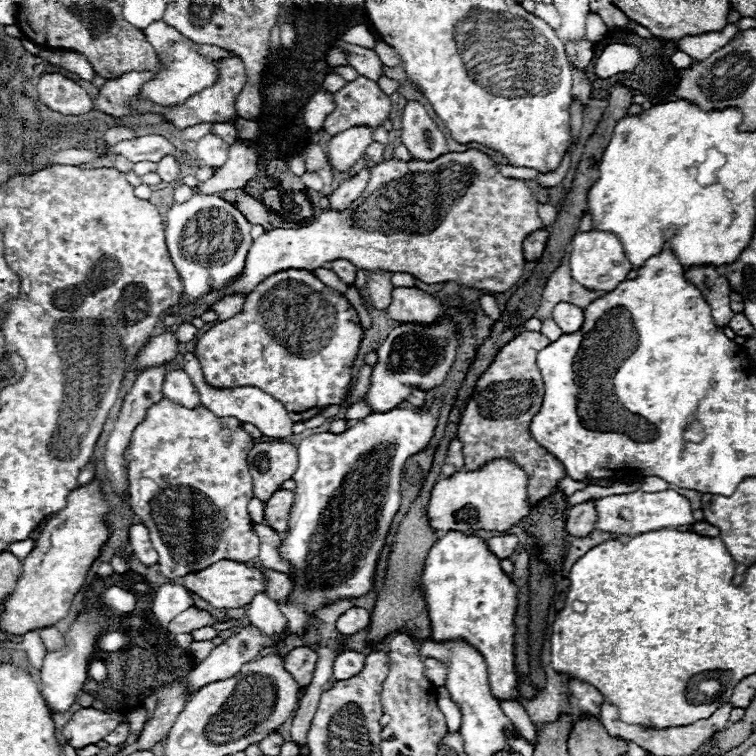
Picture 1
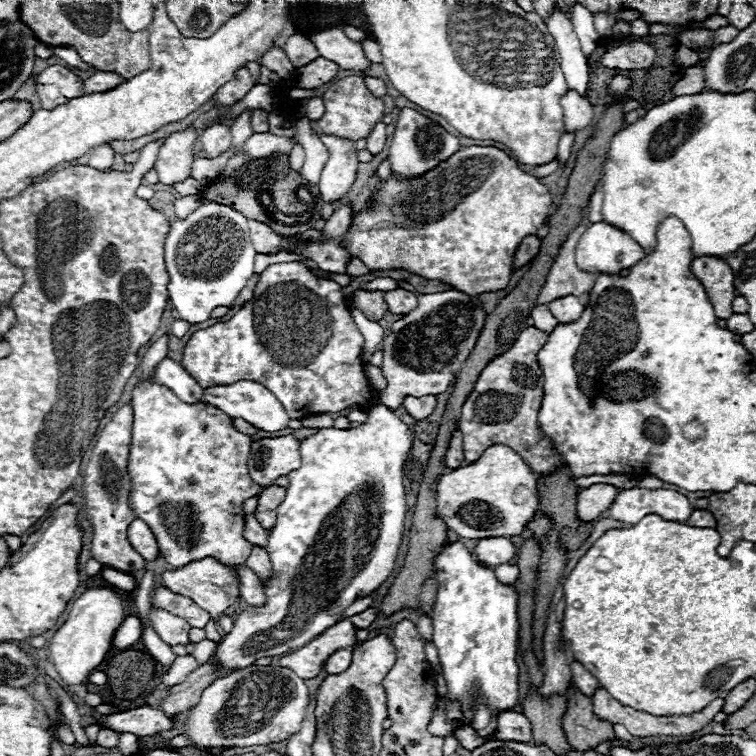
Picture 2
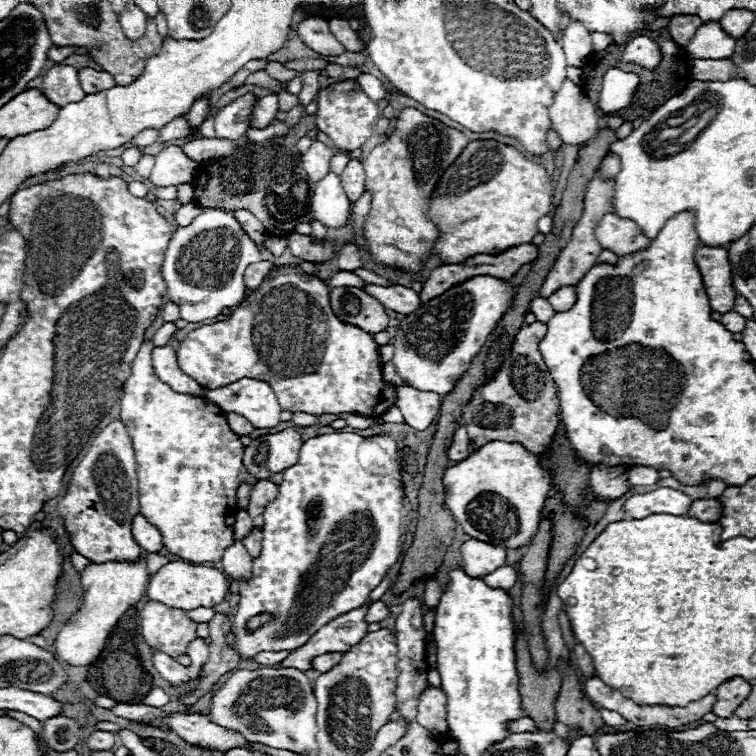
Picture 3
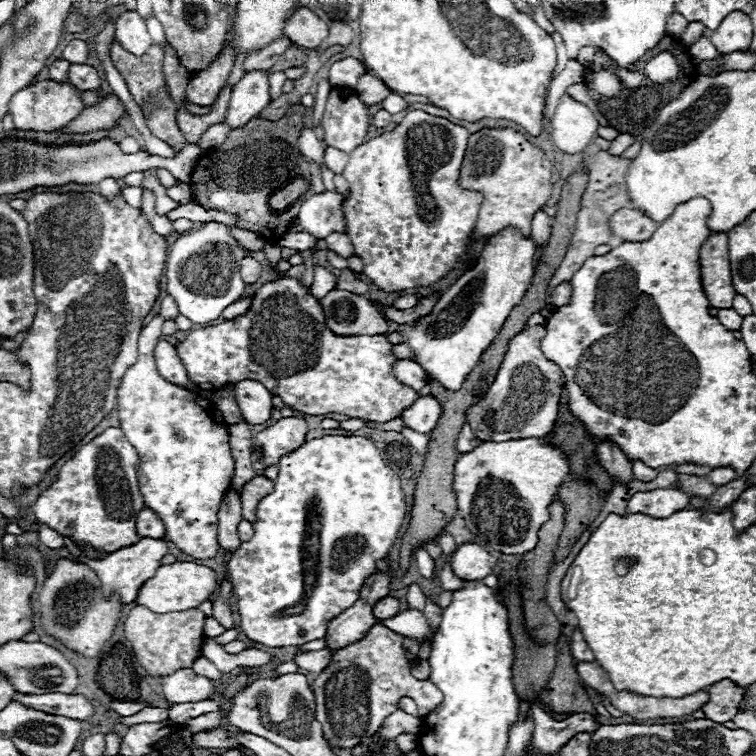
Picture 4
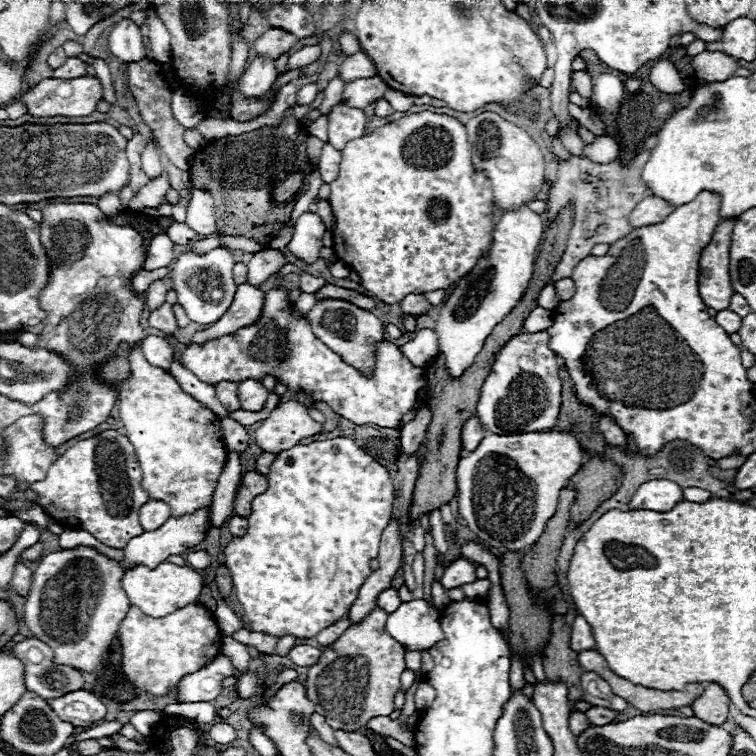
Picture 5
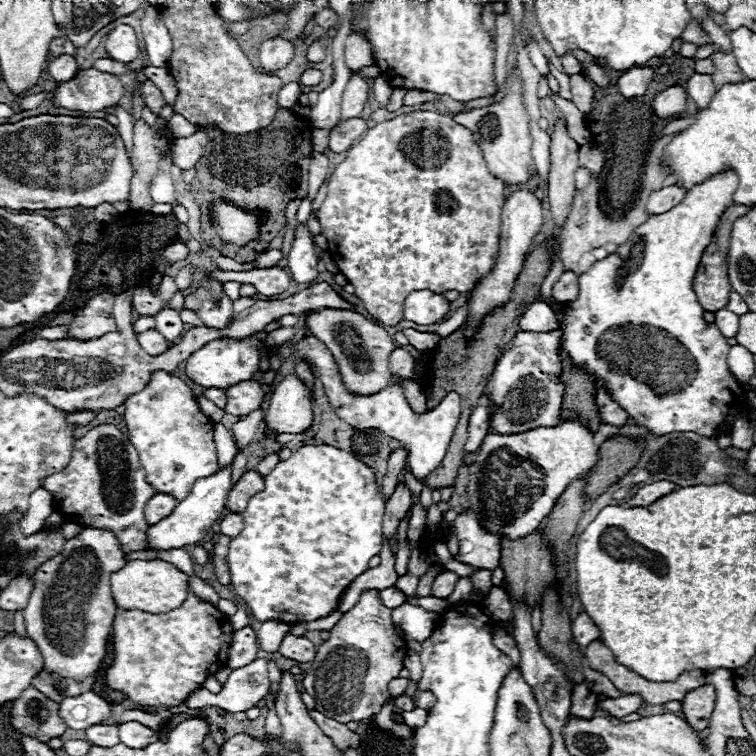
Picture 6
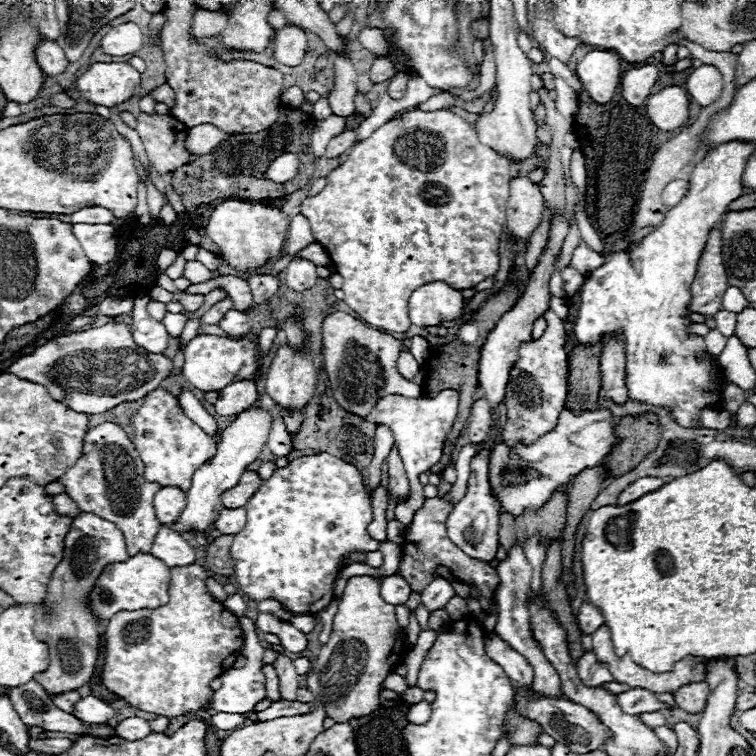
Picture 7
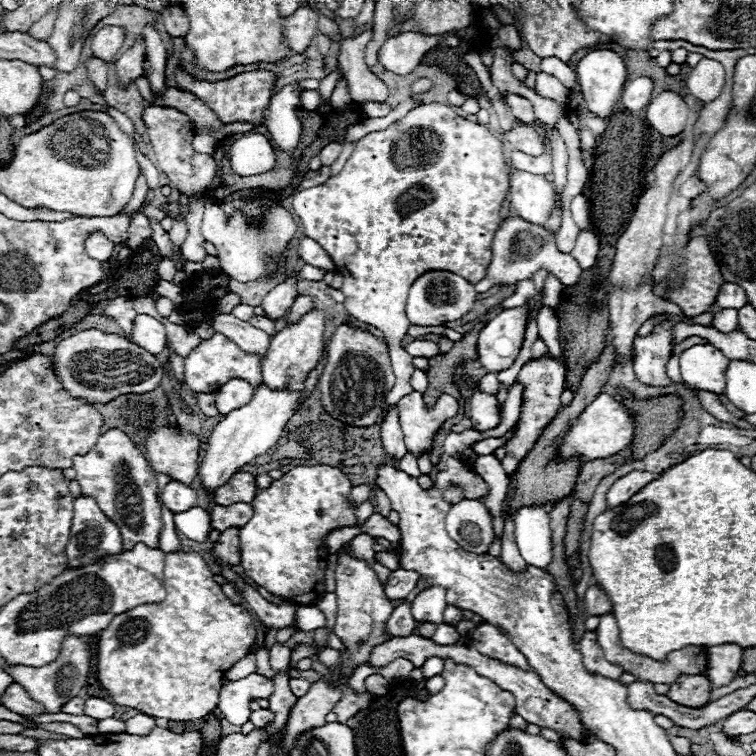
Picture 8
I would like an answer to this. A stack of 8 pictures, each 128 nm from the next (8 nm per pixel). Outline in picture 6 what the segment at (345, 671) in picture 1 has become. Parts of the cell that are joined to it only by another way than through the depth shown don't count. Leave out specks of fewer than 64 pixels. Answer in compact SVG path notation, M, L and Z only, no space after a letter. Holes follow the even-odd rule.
M286 634L278 652L282 656L298 660L298 662L312 662L314 656L316 656L316 646L308 638L304 638L304 636Z

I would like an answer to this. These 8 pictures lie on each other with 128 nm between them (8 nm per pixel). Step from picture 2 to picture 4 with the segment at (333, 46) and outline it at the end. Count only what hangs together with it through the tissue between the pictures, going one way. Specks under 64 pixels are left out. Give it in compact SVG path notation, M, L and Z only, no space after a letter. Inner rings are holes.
M296 8L294 14L284 24L284 36L294 44L306 48L318 48L320 42L328 36L328 26L308 8Z

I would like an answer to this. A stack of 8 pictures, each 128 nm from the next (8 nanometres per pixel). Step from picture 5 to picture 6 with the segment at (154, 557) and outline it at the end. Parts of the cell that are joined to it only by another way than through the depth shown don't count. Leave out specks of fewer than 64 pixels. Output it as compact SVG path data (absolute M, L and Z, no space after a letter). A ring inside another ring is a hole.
M232 466L226 468L218 468L210 478L198 478L198 482L194 482L192 492L174 508L174 512L164 518L162 522L150 526L148 530L148 538L150 538L150 548L180 548L180 546L188 546L188 544L196 544L200 542L212 528L212 524L220 518L220 512L226 504L226 496L228 490L232 486Z

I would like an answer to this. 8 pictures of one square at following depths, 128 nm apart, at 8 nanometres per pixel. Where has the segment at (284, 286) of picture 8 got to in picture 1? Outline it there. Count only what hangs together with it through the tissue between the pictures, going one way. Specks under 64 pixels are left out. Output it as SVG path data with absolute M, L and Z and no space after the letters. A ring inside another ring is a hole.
M354 126L328 140L326 154L332 172L348 172L350 166L354 166L364 156L366 148L372 144L370 134L370 128Z

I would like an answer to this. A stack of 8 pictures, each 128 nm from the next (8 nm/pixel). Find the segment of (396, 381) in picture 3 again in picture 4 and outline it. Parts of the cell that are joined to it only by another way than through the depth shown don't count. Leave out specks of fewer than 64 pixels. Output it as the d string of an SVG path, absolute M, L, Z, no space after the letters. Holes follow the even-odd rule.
M398 360L394 366L394 374L400 382L408 384L414 390L420 390L426 386L426 376L422 366L418 366L416 362L408 362L408 360Z

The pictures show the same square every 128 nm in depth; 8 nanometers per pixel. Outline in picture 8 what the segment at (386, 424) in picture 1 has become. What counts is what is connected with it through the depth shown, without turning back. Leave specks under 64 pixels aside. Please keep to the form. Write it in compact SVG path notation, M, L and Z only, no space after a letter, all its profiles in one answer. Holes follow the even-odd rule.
M296 466L288 474L284 474L280 480L274 480L266 490L258 490L256 498L252 500L254 516L248 524L240 528L240 554L242 554L242 568L244 576L250 578L254 584L264 586L274 596L282 596L296 604L308 604L302 602L302 592L318 590L324 580L326 560L328 552L324 546L324 536L340 526L354 526L356 518L352 508L346 502L346 496L350 494L352 484L346 474L342 474L338 468L332 466Z

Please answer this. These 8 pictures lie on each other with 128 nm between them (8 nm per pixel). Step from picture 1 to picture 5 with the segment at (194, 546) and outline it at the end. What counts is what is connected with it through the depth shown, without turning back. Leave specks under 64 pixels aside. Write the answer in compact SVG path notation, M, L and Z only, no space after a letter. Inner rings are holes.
M154 280L150 286L148 286L148 292L146 292L146 304L148 308L158 308L164 298L166 298L166 292L168 292L168 286L164 280ZM140 346L130 356L130 370L132 370L132 376L120 390L118 406L120 406L120 420L124 422L124 434L134 444L138 462L144 472L142 488L150 494L152 500L164 500L172 508L172 514L176 516L208 506L216 490L222 466L226 462L226 450L220 436L222 434L220 418L212 410L204 408L198 400L188 396L170 372L150 366Z

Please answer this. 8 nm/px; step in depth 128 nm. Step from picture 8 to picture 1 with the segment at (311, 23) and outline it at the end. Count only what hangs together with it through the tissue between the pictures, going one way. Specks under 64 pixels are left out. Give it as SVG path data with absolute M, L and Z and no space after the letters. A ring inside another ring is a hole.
M206 134L196 142L196 158L208 166L218 168L228 158L228 144L216 134Z

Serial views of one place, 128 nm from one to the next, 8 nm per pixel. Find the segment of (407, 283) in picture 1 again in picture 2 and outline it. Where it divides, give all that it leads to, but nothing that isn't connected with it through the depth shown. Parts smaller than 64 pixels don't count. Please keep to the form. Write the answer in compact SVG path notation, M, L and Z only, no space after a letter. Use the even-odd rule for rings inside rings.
M374 278L374 280L370 280L370 282L362 282L362 288L364 290L382 290L382 292L386 292L386 290L394 290L398 286L398 282L396 280L392 280L392 278Z

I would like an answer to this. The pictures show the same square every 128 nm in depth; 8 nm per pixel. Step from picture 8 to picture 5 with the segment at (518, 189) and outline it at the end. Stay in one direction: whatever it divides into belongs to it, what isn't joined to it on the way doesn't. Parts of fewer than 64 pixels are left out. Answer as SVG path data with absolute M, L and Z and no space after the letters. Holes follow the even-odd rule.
M528 206L506 212L494 228L494 244L490 256L480 260L474 270L450 290L434 330L440 334L440 352L446 356L446 364L452 376L460 376L474 362L494 326L502 322L502 318L506 318L506 314L524 296L532 278L532 268L542 236L544 222L540 214L532 212Z

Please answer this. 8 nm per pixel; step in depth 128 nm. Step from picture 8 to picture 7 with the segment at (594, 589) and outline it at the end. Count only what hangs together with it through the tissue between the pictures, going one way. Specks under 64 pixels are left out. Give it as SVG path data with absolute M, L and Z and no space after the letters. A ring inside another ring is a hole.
M584 602L580 612L578 612L578 624L580 624L584 634L592 634L598 626L604 624L604 616L602 616L602 612L594 604Z

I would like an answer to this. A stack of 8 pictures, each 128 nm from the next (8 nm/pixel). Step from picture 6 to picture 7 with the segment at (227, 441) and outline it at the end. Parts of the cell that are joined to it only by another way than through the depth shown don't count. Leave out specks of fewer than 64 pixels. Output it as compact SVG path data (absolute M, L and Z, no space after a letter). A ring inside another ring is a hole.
M182 388L180 394L178 394L178 404L182 406L184 414L192 420L192 422L198 422L198 426L202 426L202 430L206 430L206 434L210 436L216 436L218 434L218 424L216 420L204 410L204 406L200 404L200 400L188 390L188 388Z

